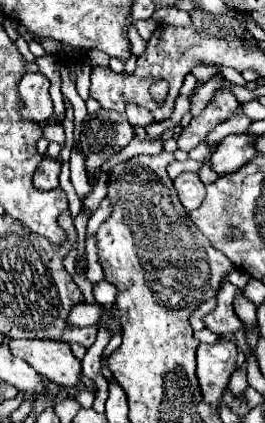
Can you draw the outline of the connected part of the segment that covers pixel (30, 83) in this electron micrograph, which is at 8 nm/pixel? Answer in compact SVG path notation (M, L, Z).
M25 73L19 81L19 97L25 103L21 111L25 119L47 121L53 117L53 103L49 97L49 79L41 73Z

